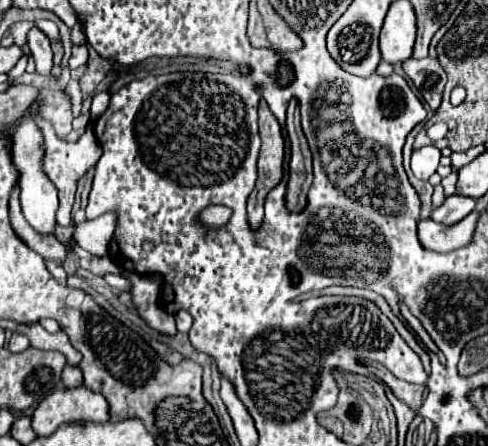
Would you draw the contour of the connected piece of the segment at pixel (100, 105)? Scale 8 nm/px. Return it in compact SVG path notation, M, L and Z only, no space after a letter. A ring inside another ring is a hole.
M98 92L92 100L92 108L90 108L90 114L92 114L92 120L96 120L110 104L110 94L108 92Z

